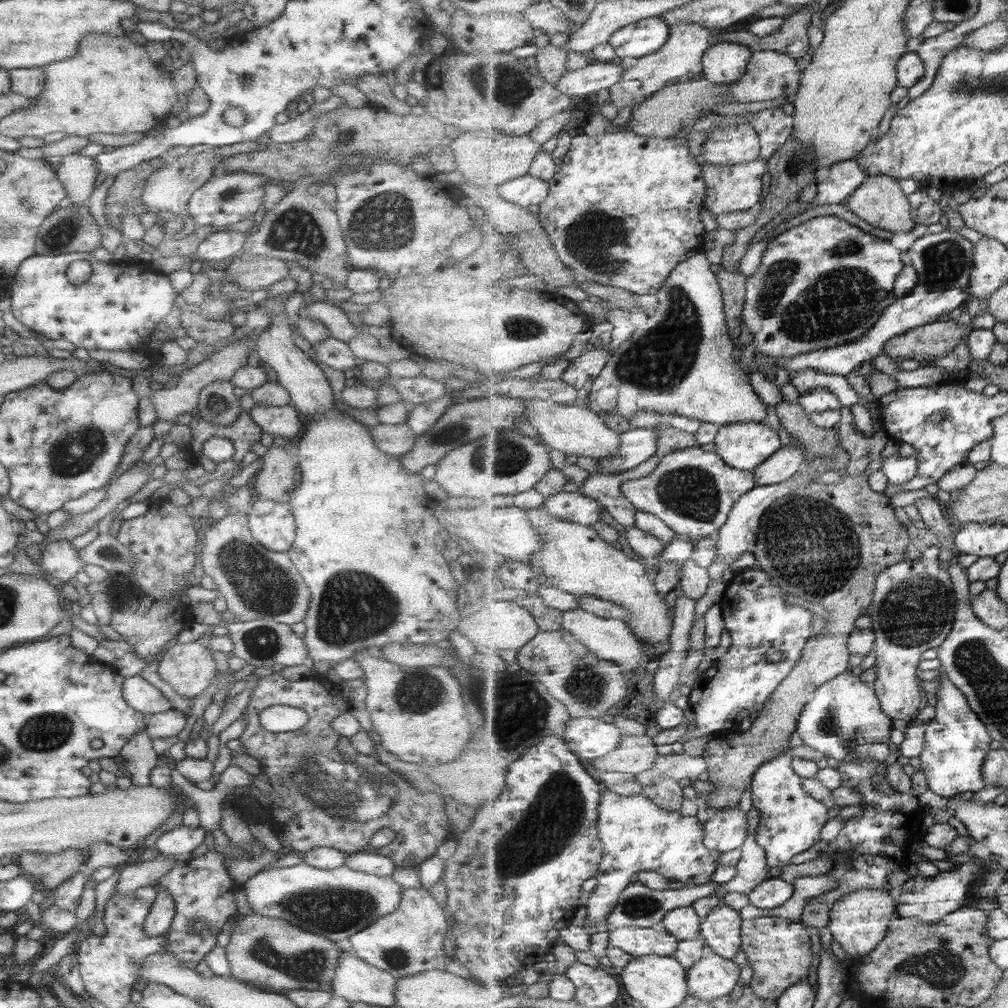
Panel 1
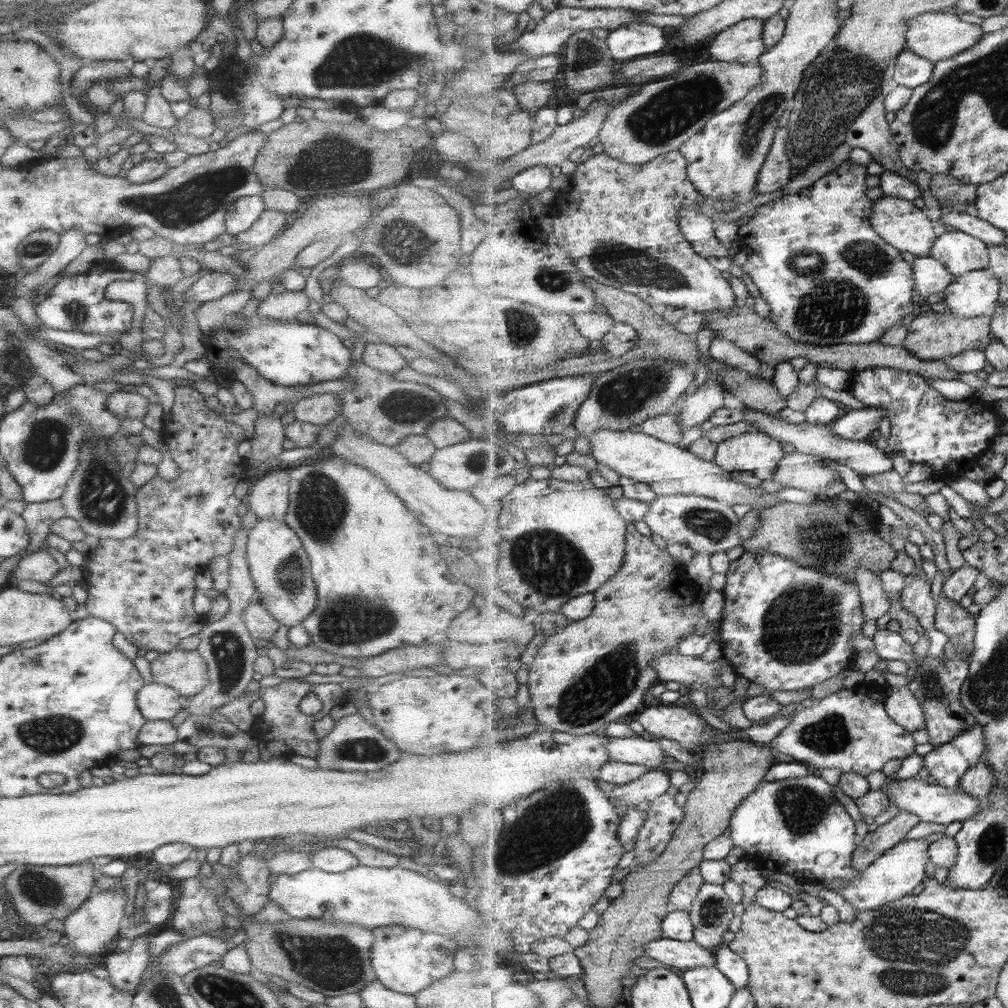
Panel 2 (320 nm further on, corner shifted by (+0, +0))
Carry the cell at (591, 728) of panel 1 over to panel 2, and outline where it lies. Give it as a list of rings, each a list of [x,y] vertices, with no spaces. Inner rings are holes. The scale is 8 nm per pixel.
[[[652,737],[609,738],[607,749],[617,762],[648,766],[651,770],[664,769],[665,750]]]

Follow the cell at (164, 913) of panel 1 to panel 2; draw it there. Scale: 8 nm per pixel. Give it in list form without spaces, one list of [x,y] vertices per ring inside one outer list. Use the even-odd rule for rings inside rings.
[[[152,928],[147,934],[133,938],[131,946],[125,952],[112,949],[102,957],[103,968],[107,971],[107,982],[111,987],[133,994],[151,961],[147,942],[156,931],[156,928]]]

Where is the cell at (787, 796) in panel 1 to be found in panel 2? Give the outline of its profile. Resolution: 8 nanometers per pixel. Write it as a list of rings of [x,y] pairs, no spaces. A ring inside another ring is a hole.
[[[818,773],[811,774],[804,777],[797,778],[786,778],[779,781],[767,782],[763,781],[751,796],[748,796],[741,805],[738,806],[737,810],[733,813],[730,822],[730,837],[733,839],[734,846],[743,848],[746,857],[752,860],[760,869],[766,868],[769,870],[779,870],[788,875],[796,877],[797,880],[803,880],[806,882],[821,882],[825,880],[834,880],[832,884],[840,882],[840,880],[852,880],[860,874],[860,870],[856,869],[852,862],[854,862],[854,852],[857,850],[857,844],[859,838],[855,834],[855,820],[851,818],[851,814],[845,810],[845,806],[836,795],[835,787],[825,778],[822,778]]]

